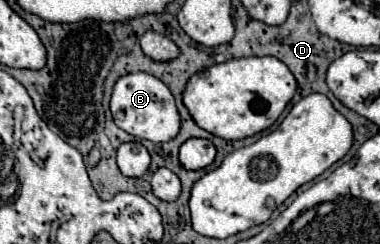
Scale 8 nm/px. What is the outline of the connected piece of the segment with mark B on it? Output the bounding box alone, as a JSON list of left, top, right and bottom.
[111,73,181,143]

